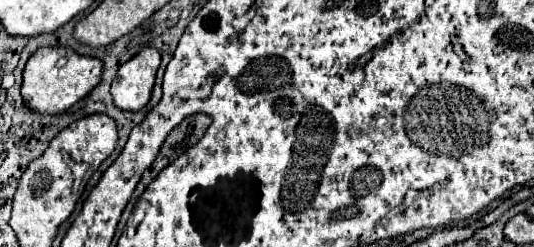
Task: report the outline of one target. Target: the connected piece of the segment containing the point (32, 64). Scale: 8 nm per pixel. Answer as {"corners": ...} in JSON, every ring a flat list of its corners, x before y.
{"corners":[[41,47,37,49,23,71,21,95,23,101,39,113,63,113,79,99,83,99,101,79,103,63,97,57,85,57,69,47]]}

